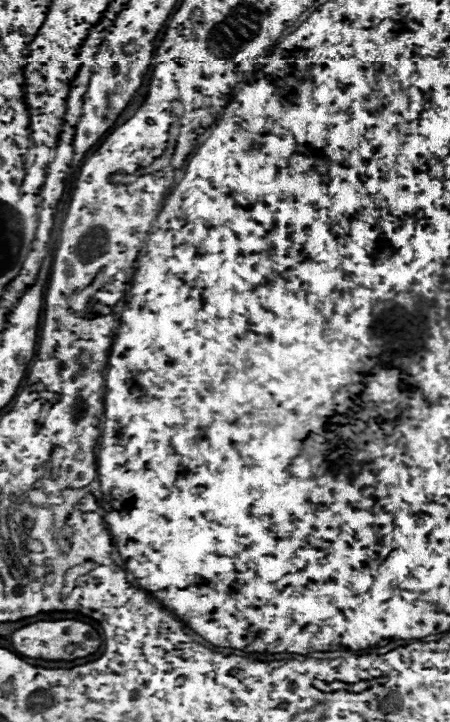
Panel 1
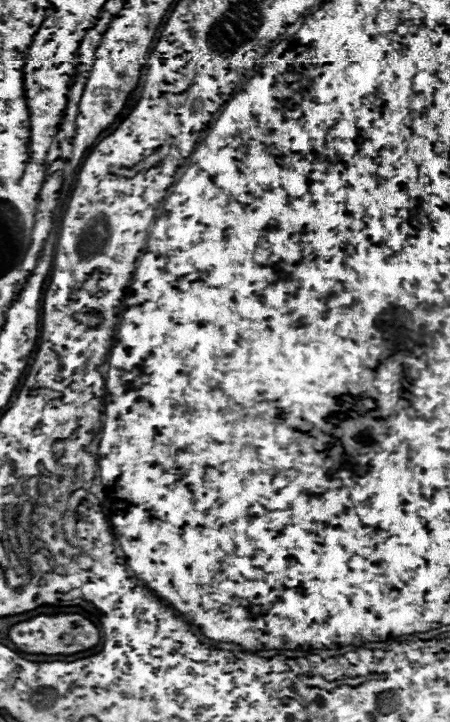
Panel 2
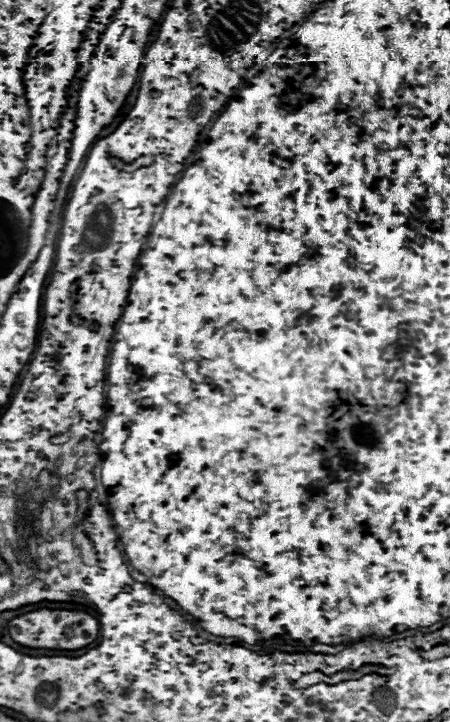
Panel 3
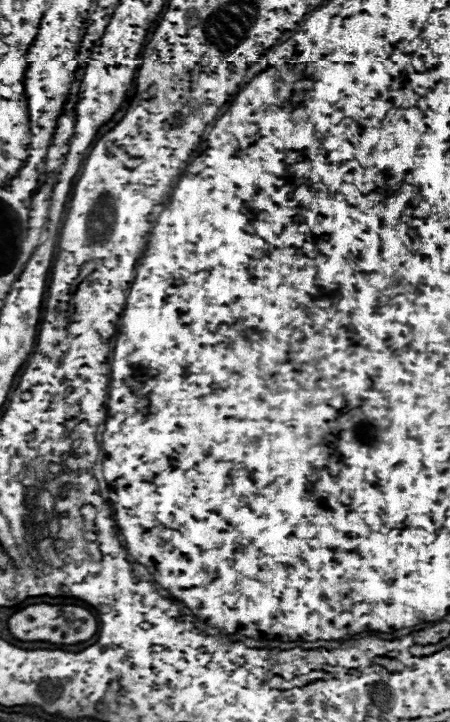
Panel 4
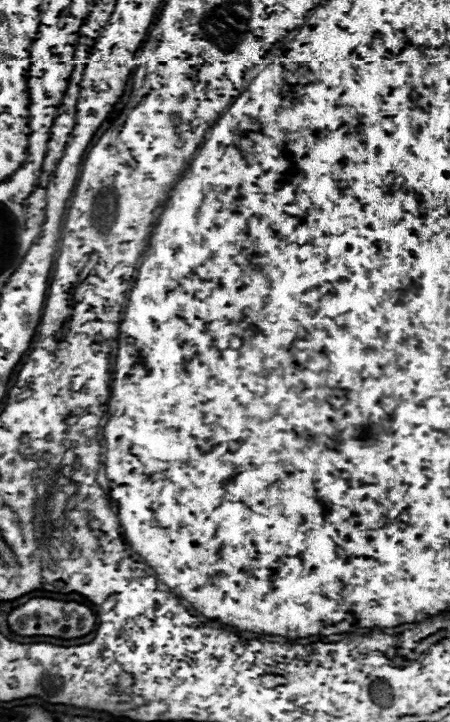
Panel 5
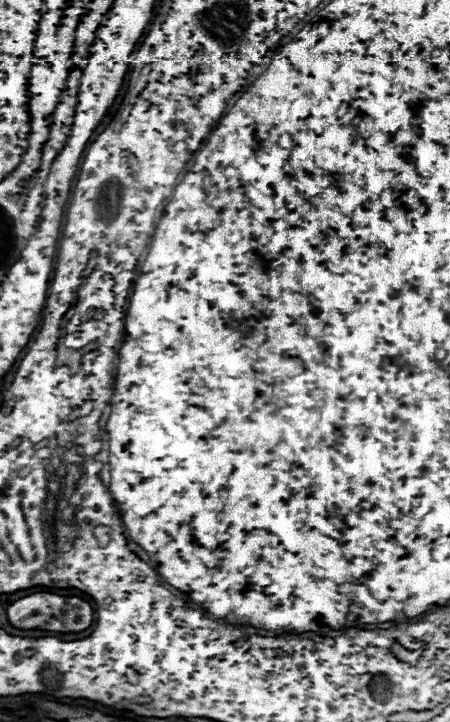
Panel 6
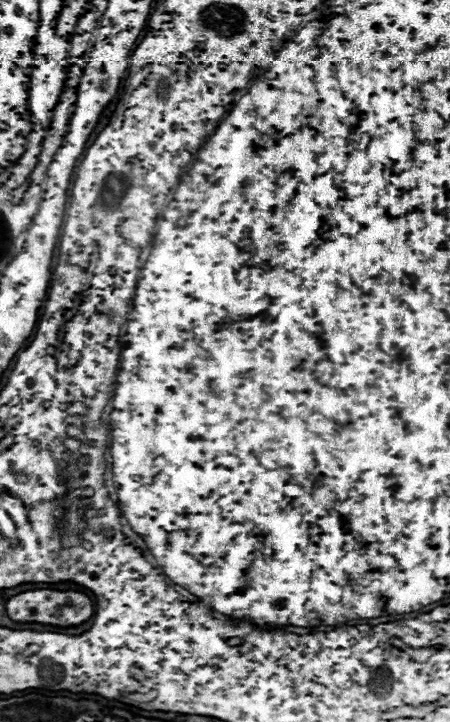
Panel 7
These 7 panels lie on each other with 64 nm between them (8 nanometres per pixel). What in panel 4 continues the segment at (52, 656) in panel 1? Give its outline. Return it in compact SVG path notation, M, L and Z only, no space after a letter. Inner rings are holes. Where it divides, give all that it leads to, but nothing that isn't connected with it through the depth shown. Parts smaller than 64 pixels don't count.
M32 604L8 618L8 628L18 640L46 640L54 644L78 644L94 636L98 622L86 608L74 604Z

